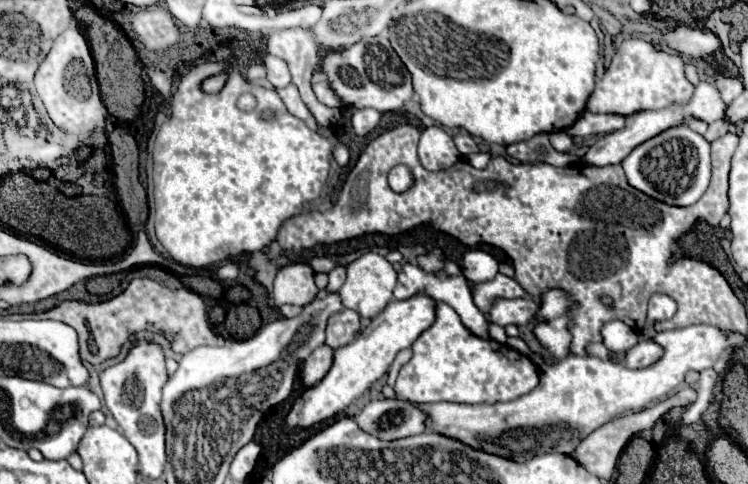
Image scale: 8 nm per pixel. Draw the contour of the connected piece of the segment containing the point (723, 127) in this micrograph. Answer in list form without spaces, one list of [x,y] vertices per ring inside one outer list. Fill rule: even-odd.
[[[716,121],[716,123],[712,123],[710,127],[708,127],[708,131],[706,131],[706,139],[712,143],[712,141],[716,141],[718,137],[722,137],[722,135],[726,135],[728,133],[728,129],[730,129],[730,123],[728,121]]]

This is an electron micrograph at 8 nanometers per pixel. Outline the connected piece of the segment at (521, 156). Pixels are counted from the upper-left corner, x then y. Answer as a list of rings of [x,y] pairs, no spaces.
[[[546,133],[534,135],[532,139],[522,141],[522,143],[508,145],[506,151],[508,151],[510,157],[514,157],[514,159],[518,159],[522,163],[538,163],[538,161],[544,161],[544,163],[550,163],[554,167],[570,167],[570,165],[576,165],[578,163],[578,157],[574,157],[574,155],[570,155],[570,153],[558,153],[550,145]]]

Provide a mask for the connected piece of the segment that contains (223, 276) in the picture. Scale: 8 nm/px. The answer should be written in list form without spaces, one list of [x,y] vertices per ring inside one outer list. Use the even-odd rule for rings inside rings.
[[[224,263],[222,267],[218,267],[218,279],[220,281],[230,281],[238,277],[238,265],[236,263]]]

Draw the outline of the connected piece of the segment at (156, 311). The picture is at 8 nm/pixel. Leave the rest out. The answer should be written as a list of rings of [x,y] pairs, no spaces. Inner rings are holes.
[[[134,279],[126,287],[124,293],[98,305],[64,301],[52,311],[44,313],[42,319],[56,319],[56,321],[68,323],[78,333],[80,359],[92,365],[100,365],[106,359],[118,357],[128,337],[138,331],[138,325],[152,325],[156,331],[162,331],[162,335],[172,343],[174,353],[188,353],[200,345],[224,345],[224,339],[218,337],[208,325],[206,305],[200,295],[188,289],[170,291],[166,285],[154,279]],[[86,321],[88,321],[88,327],[86,327]],[[90,333],[94,339],[94,349],[96,349],[94,353],[90,351]]]

